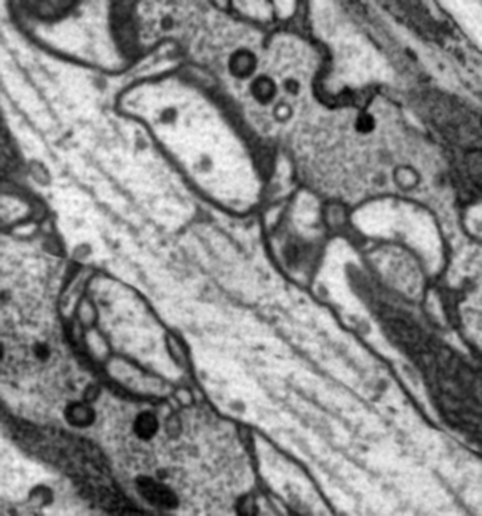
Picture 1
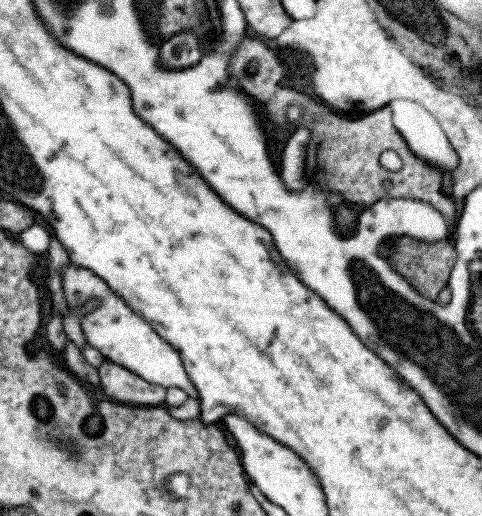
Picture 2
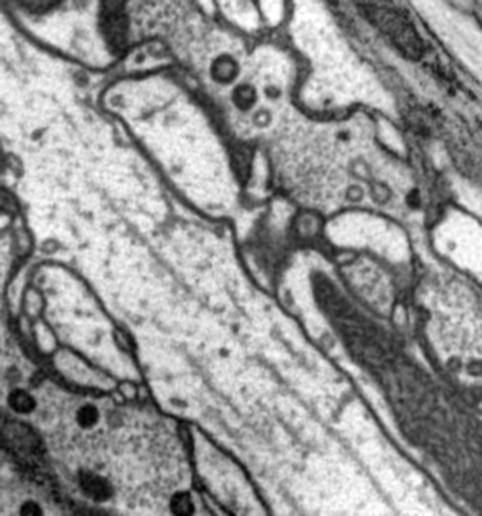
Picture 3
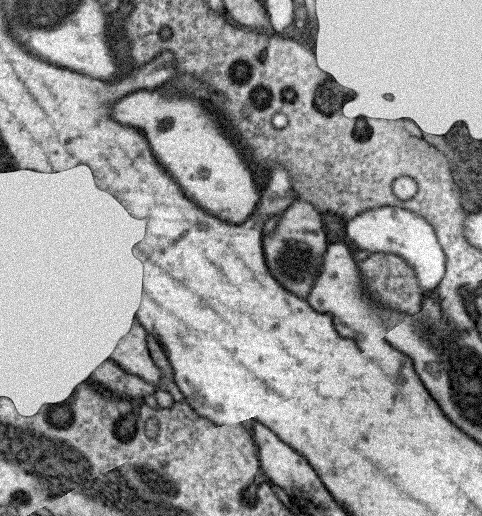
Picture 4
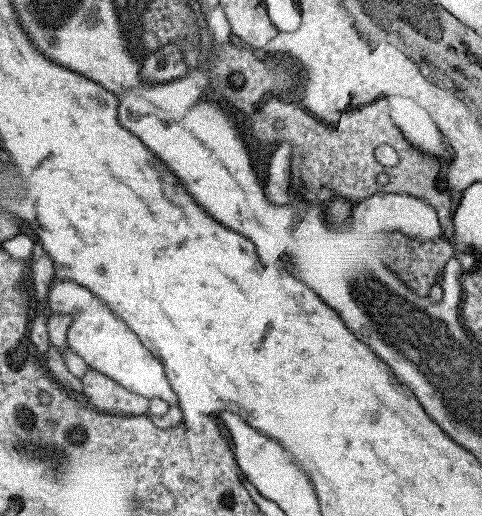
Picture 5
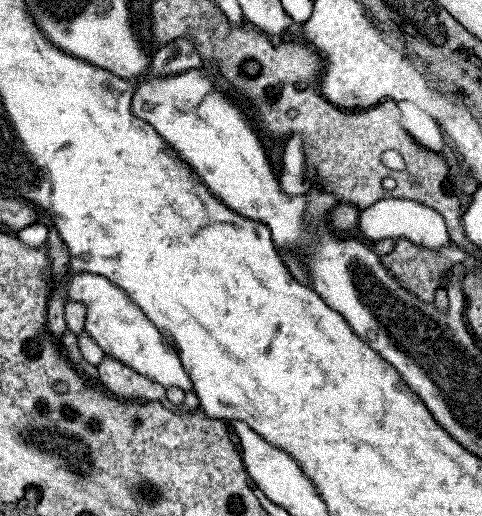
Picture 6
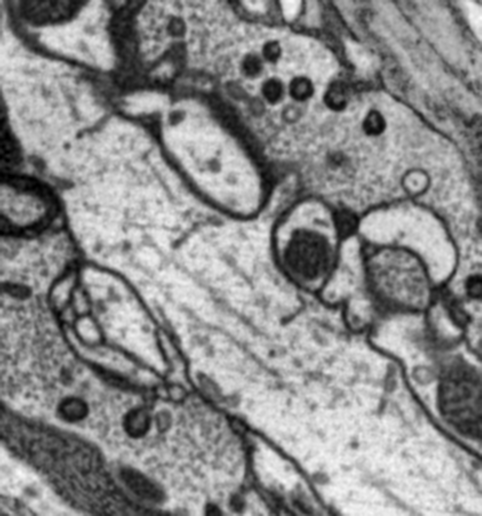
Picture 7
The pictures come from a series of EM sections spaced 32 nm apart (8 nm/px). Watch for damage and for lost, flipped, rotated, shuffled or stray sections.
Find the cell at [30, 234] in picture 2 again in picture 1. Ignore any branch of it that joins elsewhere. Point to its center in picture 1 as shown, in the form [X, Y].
[26, 231]

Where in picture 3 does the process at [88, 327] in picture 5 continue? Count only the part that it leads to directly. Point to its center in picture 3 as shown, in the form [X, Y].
[75, 316]

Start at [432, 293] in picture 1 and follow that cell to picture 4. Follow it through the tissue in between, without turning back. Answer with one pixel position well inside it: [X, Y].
[454, 307]

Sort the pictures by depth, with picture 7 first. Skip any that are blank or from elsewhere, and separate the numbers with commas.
7, 4, 1, 3, 6, 5, 2

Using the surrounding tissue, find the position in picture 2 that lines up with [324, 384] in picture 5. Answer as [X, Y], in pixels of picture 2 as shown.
[331, 389]

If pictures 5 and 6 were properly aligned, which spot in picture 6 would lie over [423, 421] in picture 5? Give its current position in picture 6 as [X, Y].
[431, 426]

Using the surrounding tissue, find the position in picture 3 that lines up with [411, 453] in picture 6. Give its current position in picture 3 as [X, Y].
[359, 464]

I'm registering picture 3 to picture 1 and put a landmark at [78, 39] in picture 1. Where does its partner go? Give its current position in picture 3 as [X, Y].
[62, 33]

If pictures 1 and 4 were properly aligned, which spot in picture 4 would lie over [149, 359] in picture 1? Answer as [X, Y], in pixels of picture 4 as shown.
[129, 362]

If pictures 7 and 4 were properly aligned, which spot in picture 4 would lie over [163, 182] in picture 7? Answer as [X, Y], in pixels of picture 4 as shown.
[152, 188]

